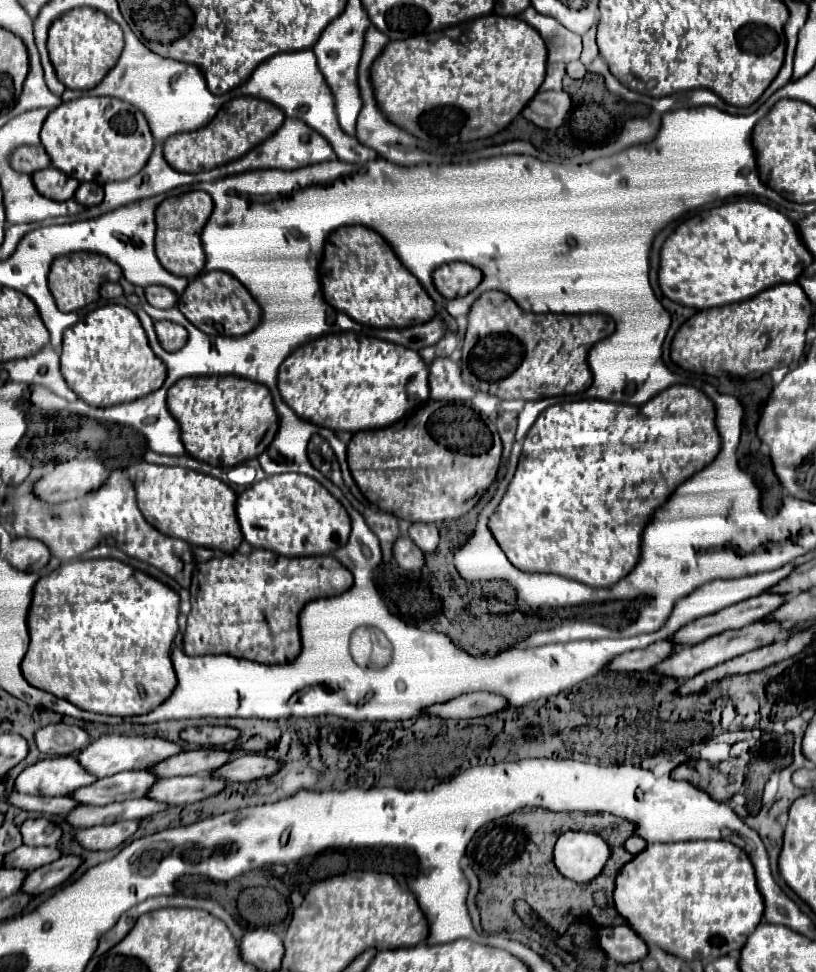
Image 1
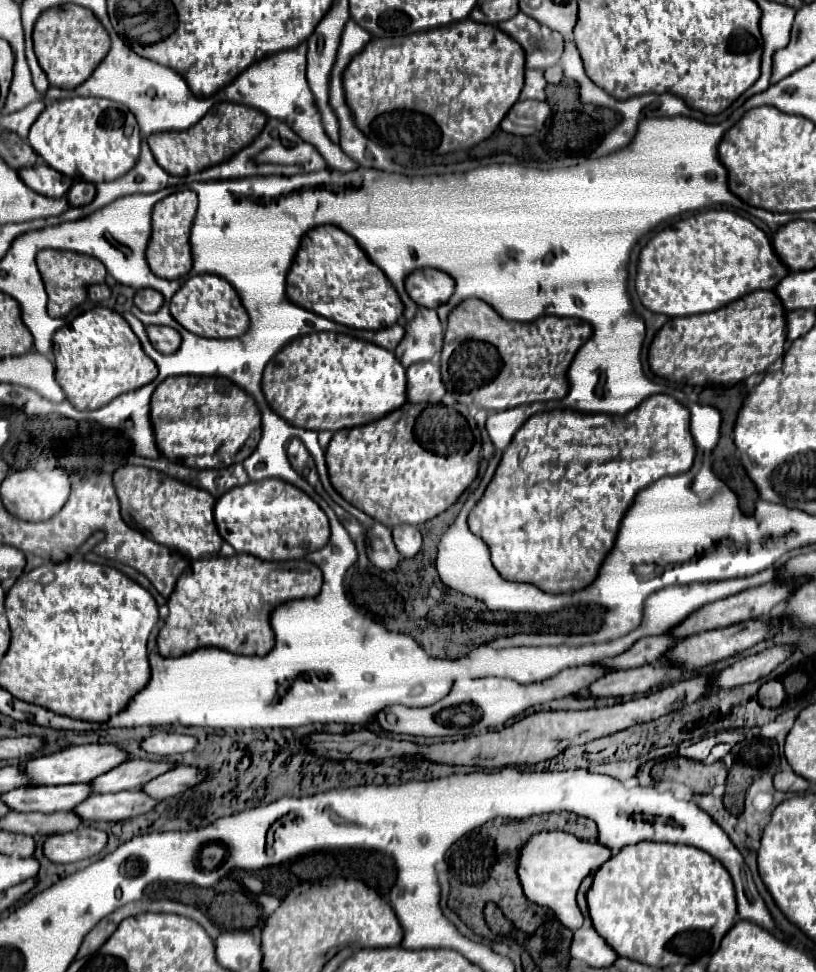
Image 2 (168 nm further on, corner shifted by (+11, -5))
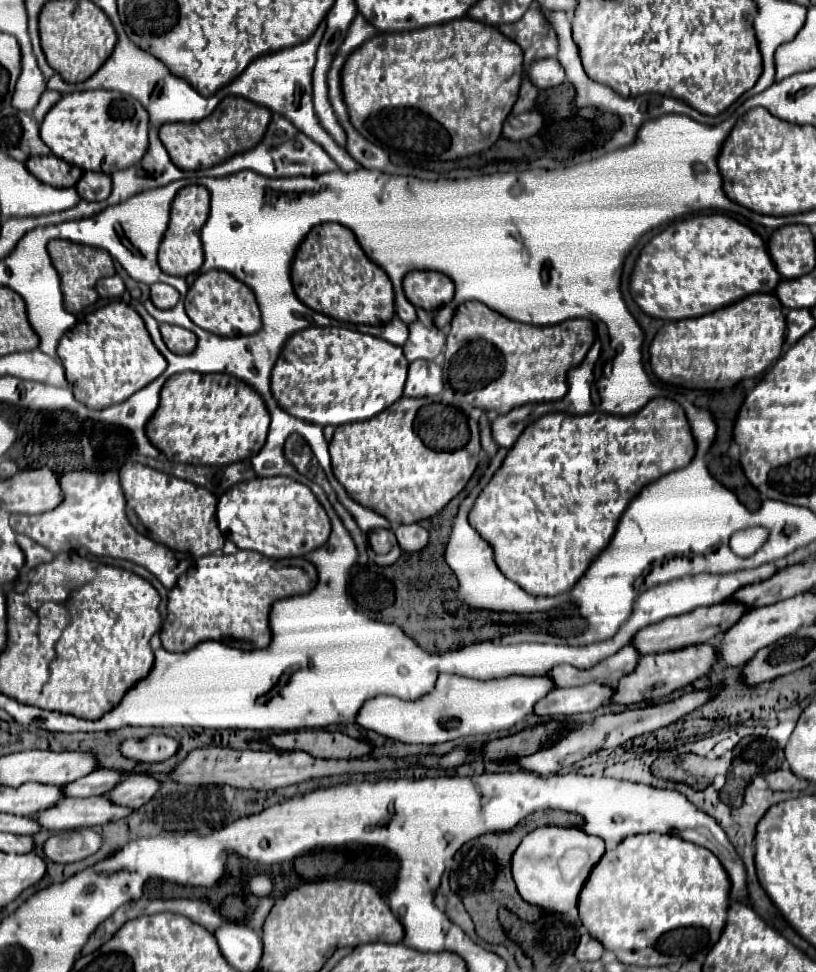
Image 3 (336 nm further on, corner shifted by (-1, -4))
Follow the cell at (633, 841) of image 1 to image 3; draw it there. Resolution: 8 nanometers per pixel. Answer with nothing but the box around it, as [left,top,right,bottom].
[511,827,605,913]

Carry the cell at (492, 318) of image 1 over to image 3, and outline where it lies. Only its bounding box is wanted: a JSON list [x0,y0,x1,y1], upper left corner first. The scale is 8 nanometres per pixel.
[439,301,595,415]

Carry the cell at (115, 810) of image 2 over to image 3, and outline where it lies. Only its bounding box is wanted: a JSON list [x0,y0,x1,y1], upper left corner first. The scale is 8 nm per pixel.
[37,795,133,831]

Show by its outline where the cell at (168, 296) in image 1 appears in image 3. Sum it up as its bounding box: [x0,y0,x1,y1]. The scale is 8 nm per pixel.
[151,283,179,309]

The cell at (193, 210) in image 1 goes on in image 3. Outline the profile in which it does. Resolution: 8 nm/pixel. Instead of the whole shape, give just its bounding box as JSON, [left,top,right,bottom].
[159,185,209,277]

